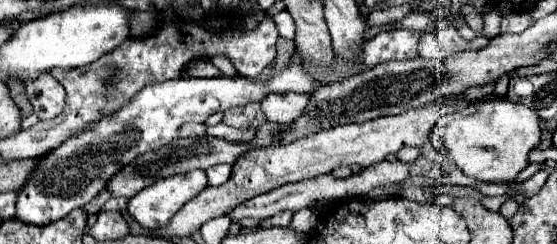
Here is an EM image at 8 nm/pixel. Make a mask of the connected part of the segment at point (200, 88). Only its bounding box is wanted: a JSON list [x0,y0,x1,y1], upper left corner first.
[16,29,420,225]

